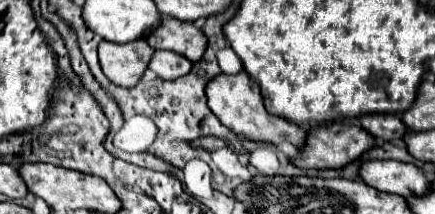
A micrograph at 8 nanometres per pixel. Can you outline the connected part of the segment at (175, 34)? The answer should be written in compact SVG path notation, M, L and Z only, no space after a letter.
M162 19L156 31L146 35L146 41L152 49L168 49L188 57L196 63L204 49L208 47L208 39L194 23L184 23L180 19Z

